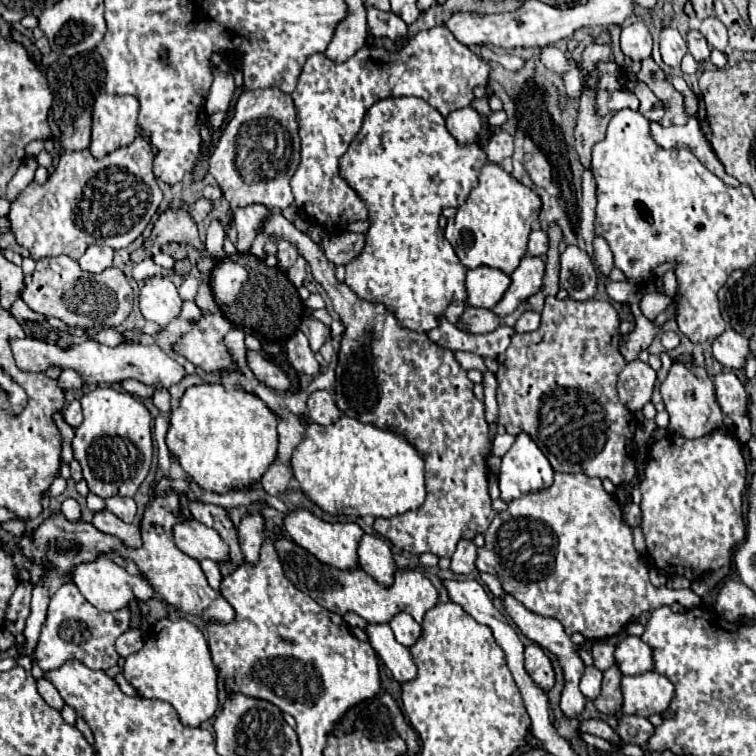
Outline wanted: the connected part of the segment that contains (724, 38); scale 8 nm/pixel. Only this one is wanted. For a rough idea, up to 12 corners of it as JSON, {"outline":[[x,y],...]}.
{"outline":[[718,17],[700,23],[712,49],[728,47],[726,25]]}

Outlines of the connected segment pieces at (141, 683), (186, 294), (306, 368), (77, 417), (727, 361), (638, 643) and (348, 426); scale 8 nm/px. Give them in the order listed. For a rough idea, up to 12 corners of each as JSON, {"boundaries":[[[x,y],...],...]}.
{"boundaries":[[[160,619],[122,673],[198,727],[218,709],[208,643]],[[186,277],[180,285],[180,297],[192,301],[200,279]],[[300,330],[286,341],[288,363],[312,377],[320,373]],[[78,399],[66,407],[64,421],[74,429],[82,423]],[[734,329],[716,337],[714,359],[730,369],[744,369],[748,339]],[[640,637],[618,643],[614,657],[624,675],[654,669],[652,649]],[[342,415],[292,455],[326,513],[394,517],[426,499],[400,433]]]}

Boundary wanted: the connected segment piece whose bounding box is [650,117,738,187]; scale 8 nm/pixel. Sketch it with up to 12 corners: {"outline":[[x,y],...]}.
{"outline":[[694,117],[682,127],[650,123],[664,149],[690,149],[714,175],[738,185]]}

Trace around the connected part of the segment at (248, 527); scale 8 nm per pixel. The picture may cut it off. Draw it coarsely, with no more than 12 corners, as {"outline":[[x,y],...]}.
{"outline":[[262,513],[238,525],[244,561],[256,563],[264,541]]}

